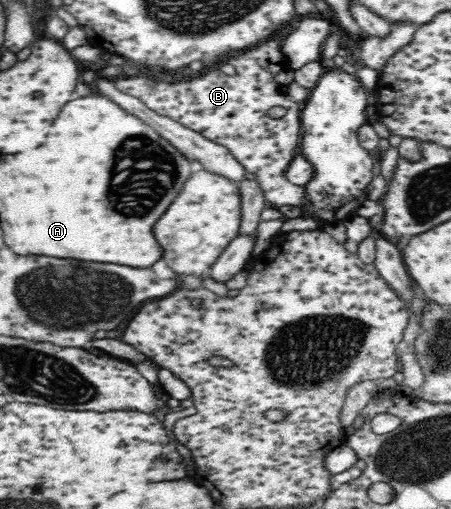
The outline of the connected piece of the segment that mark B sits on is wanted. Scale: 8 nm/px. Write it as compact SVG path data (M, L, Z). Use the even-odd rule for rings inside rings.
M283 34L269 37L245 50L227 53L224 60L235 68L235 74L227 75L218 67L196 72L190 79L171 80L155 75L139 73L116 79L121 92L137 97L144 108L150 108L159 116L166 116L179 124L201 133L205 138L227 147L231 154L245 166L247 172L258 174L265 197L277 207L283 204L298 206L311 212L304 187L289 182L285 170L299 152L302 130L303 104L291 99L285 87L277 82L277 74L291 70L289 59L283 53ZM271 108L285 108L284 116L270 117Z

